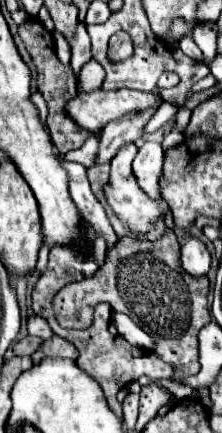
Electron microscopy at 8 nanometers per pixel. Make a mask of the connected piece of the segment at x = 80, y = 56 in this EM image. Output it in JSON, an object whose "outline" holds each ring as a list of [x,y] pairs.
{"outline":[[[80,22],[78,24],[78,32],[74,34],[74,40],[68,42],[72,48],[72,60],[70,60],[70,68],[74,72],[74,76],[80,76],[82,66],[92,58],[92,50],[90,50],[90,36],[86,32],[86,24]]]}

